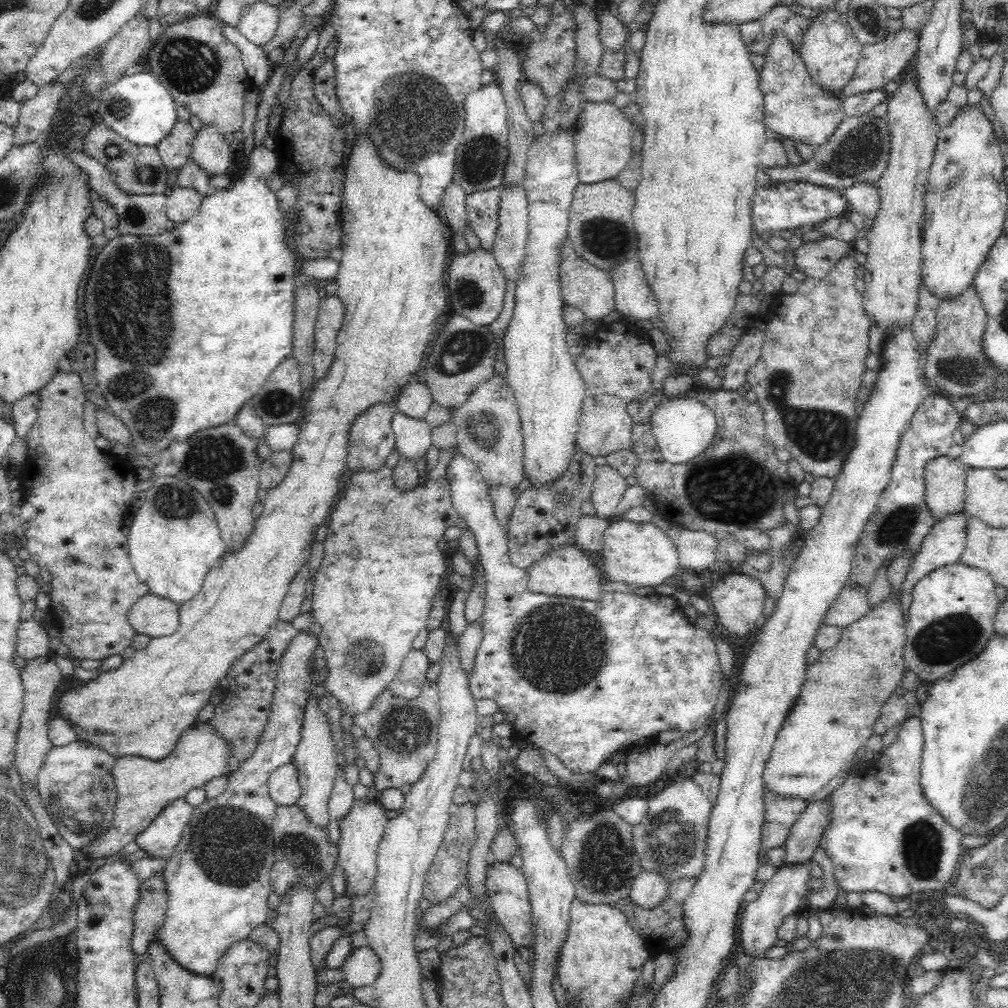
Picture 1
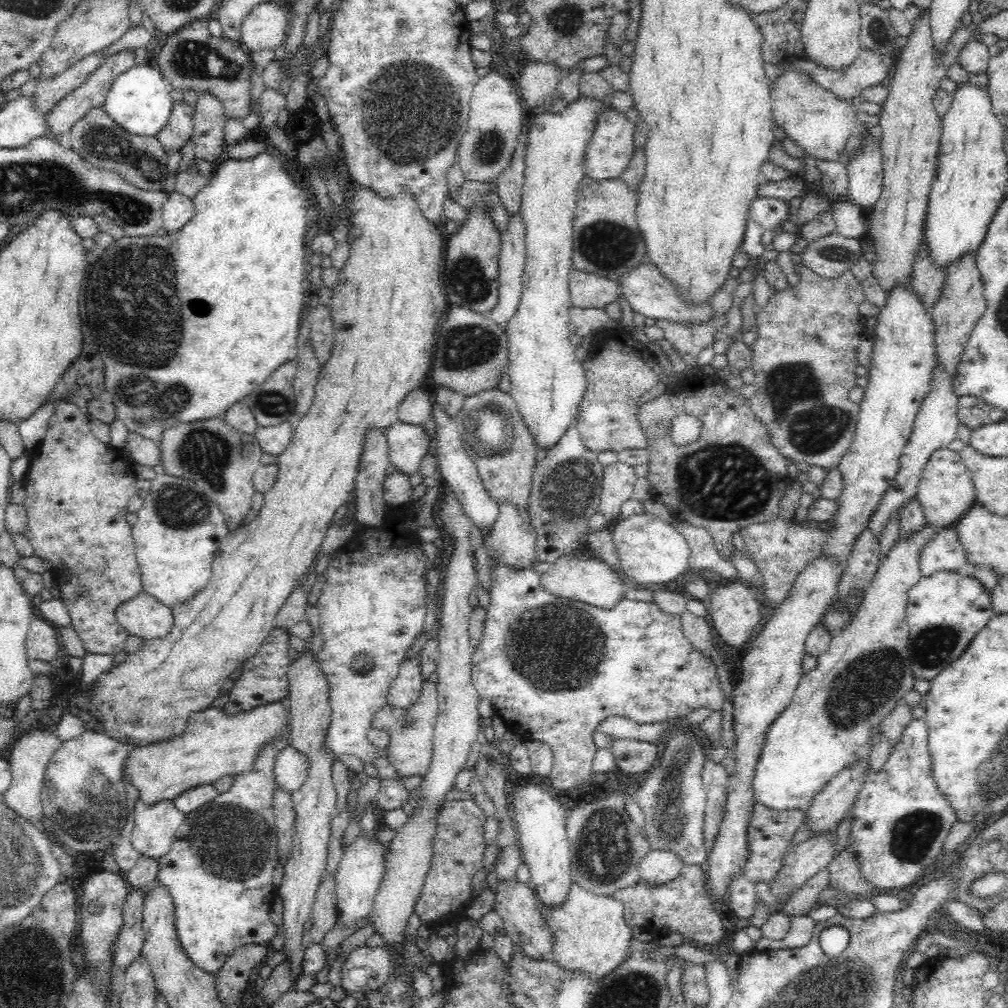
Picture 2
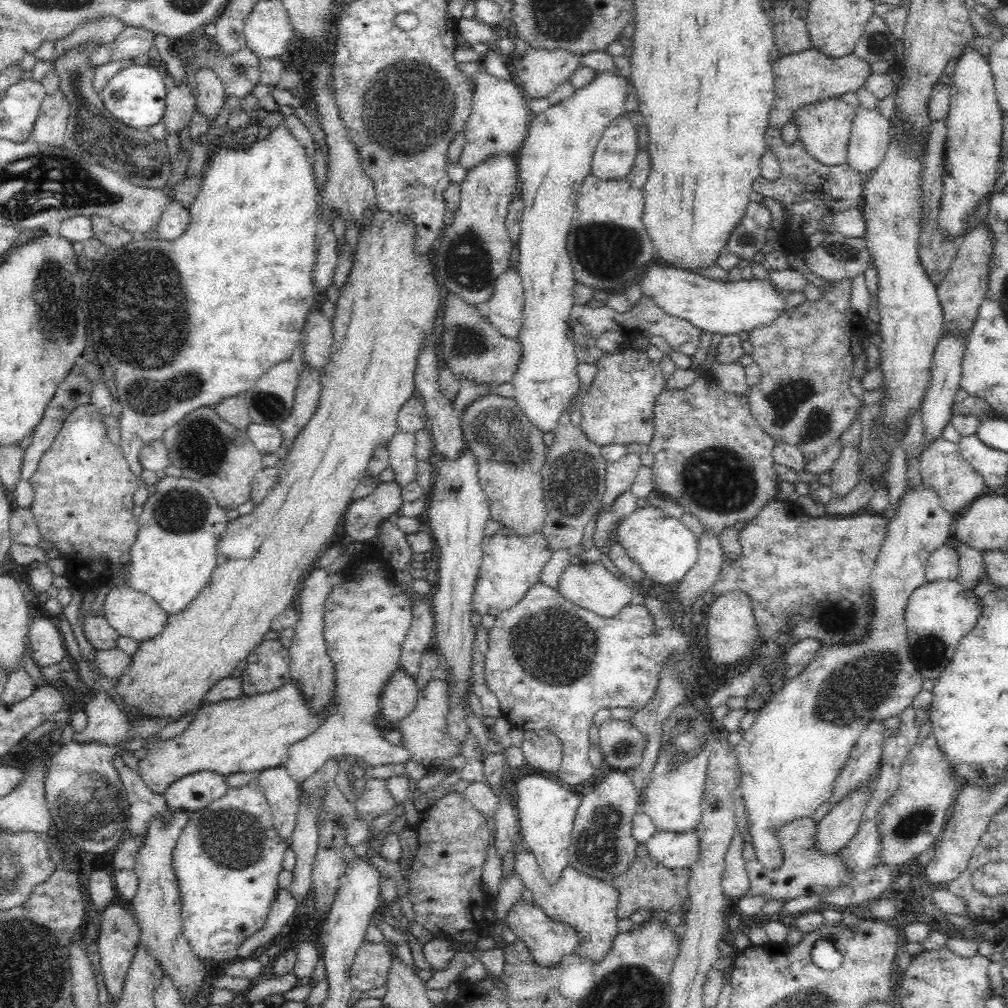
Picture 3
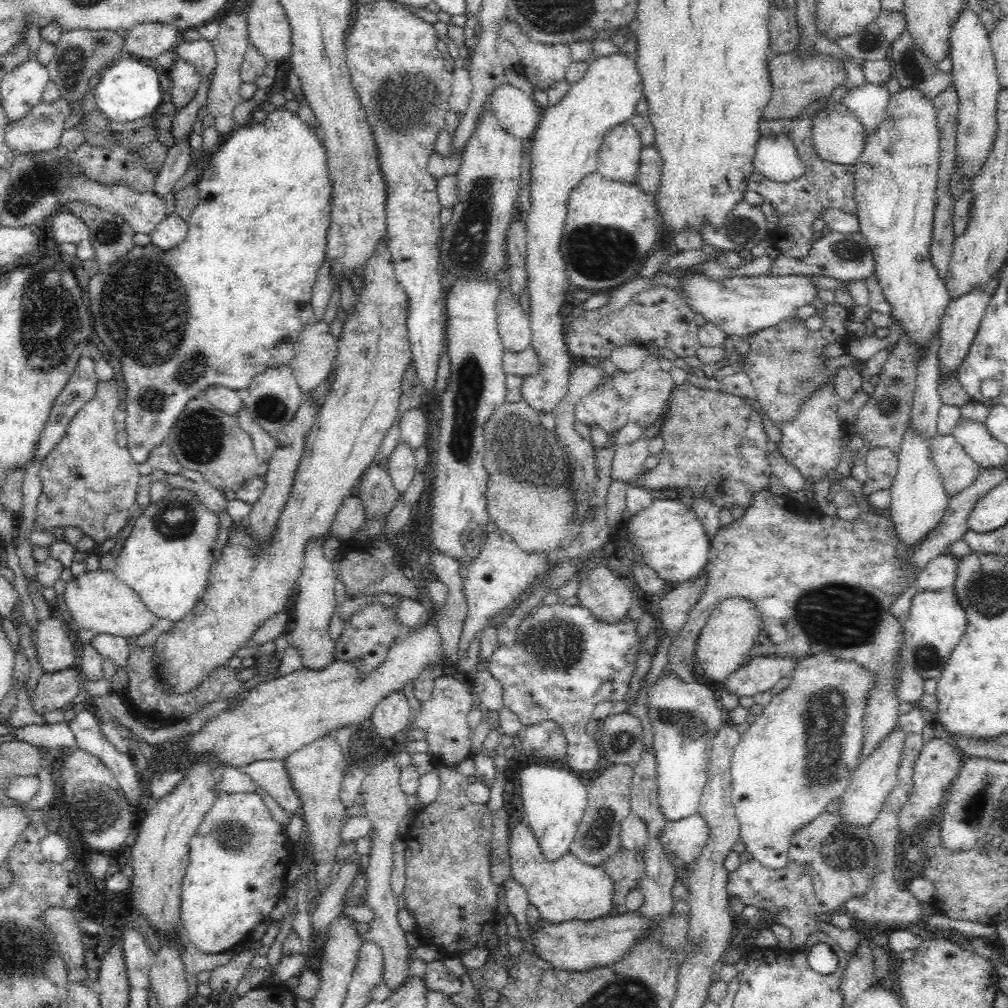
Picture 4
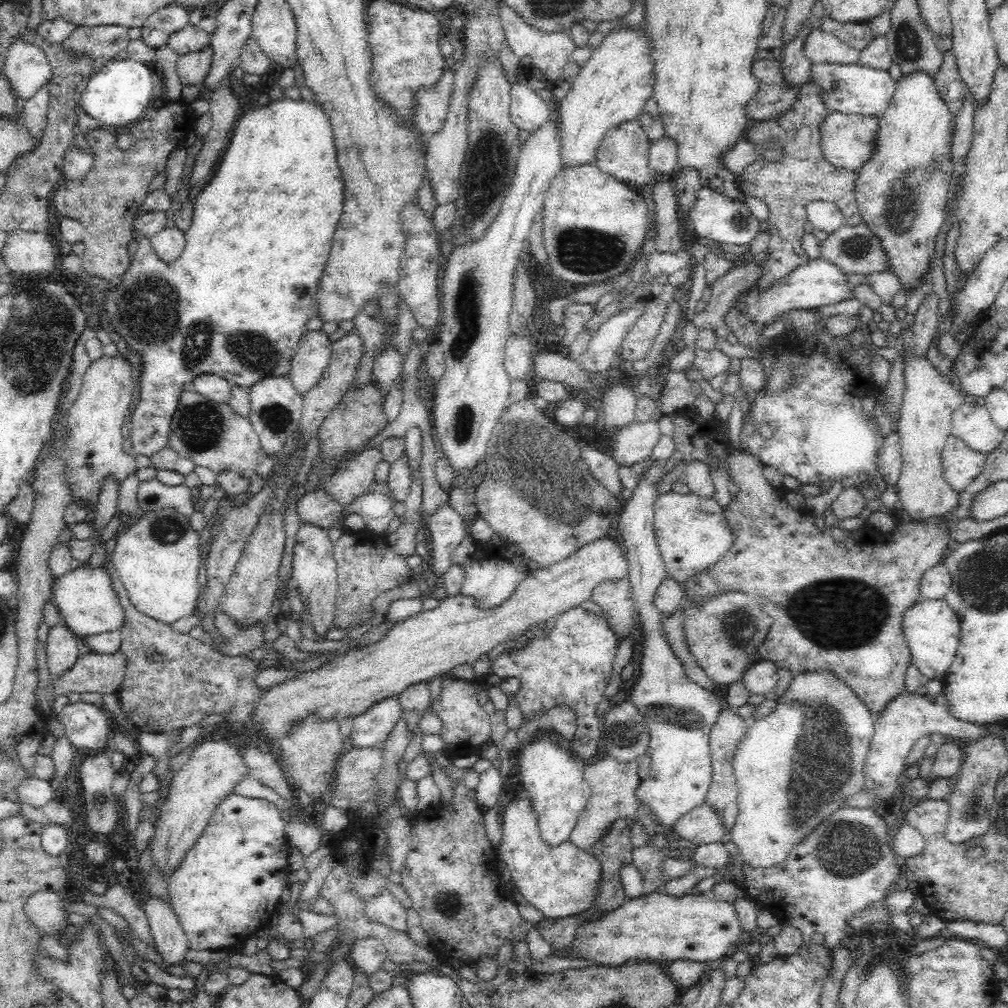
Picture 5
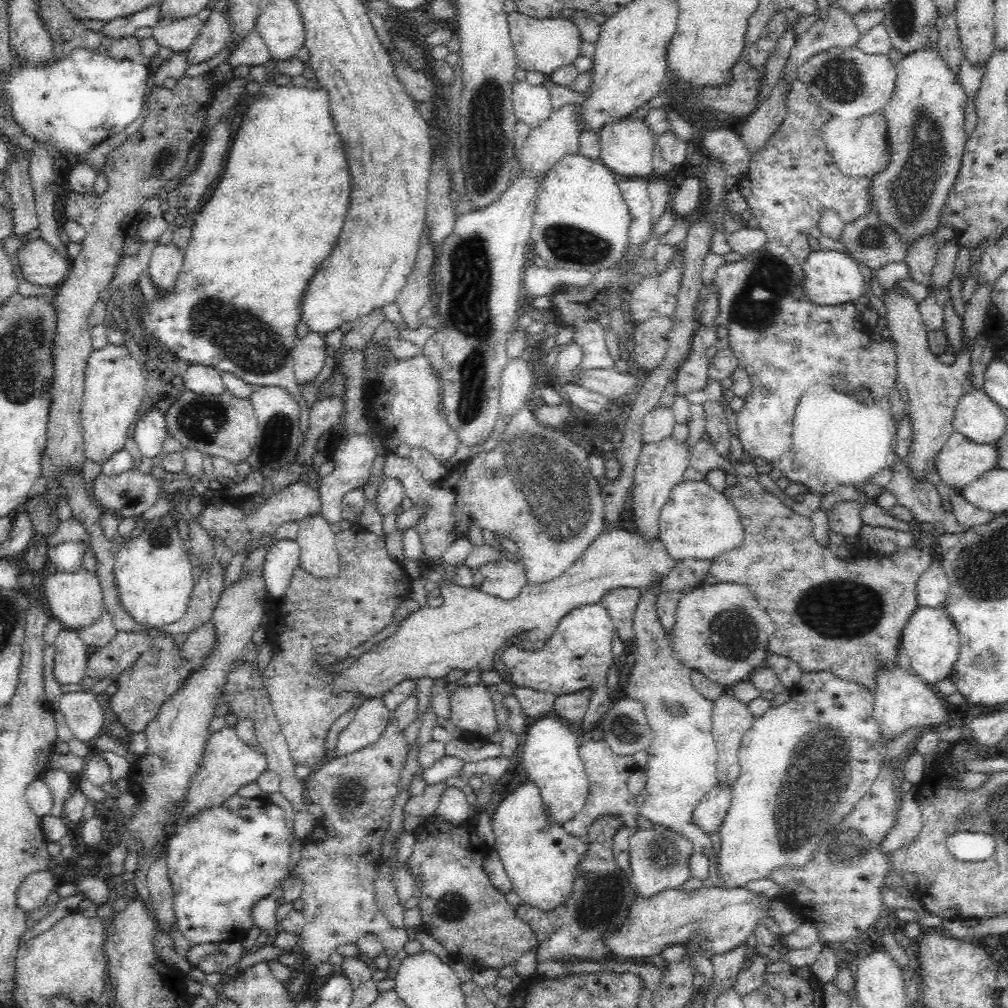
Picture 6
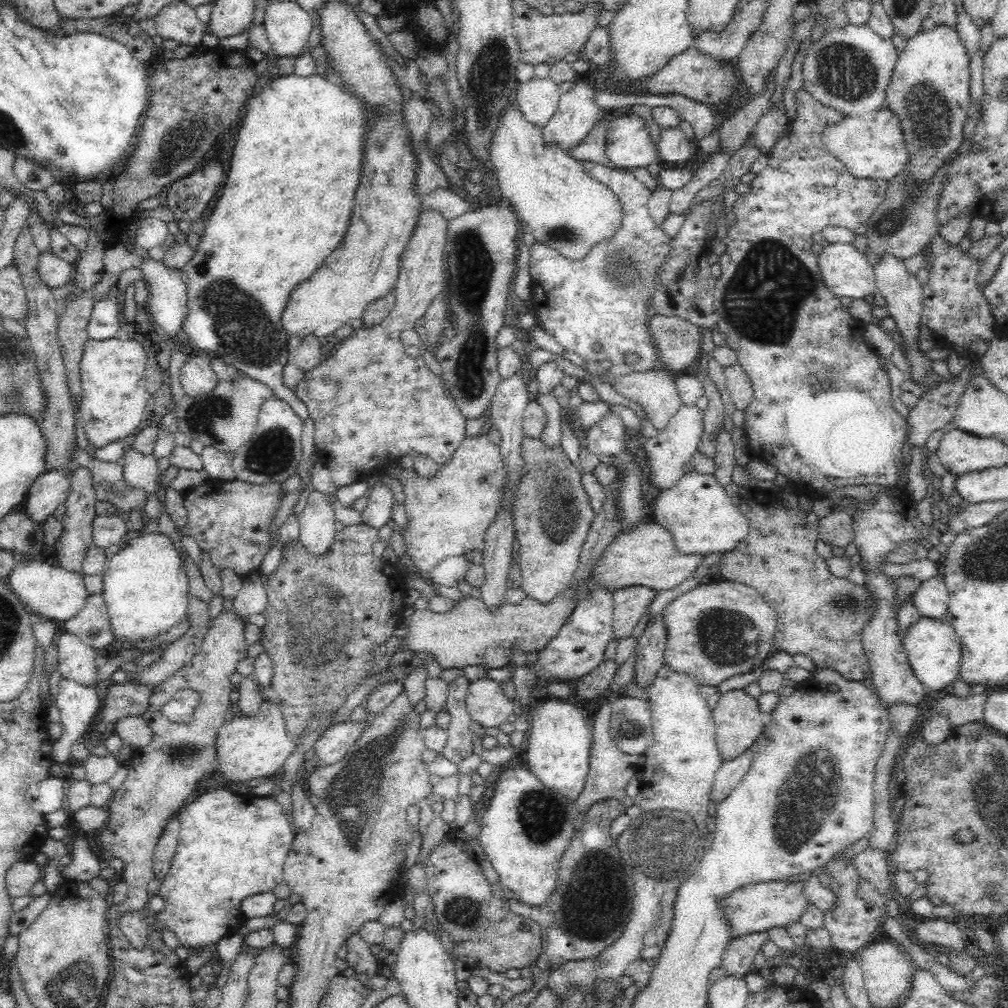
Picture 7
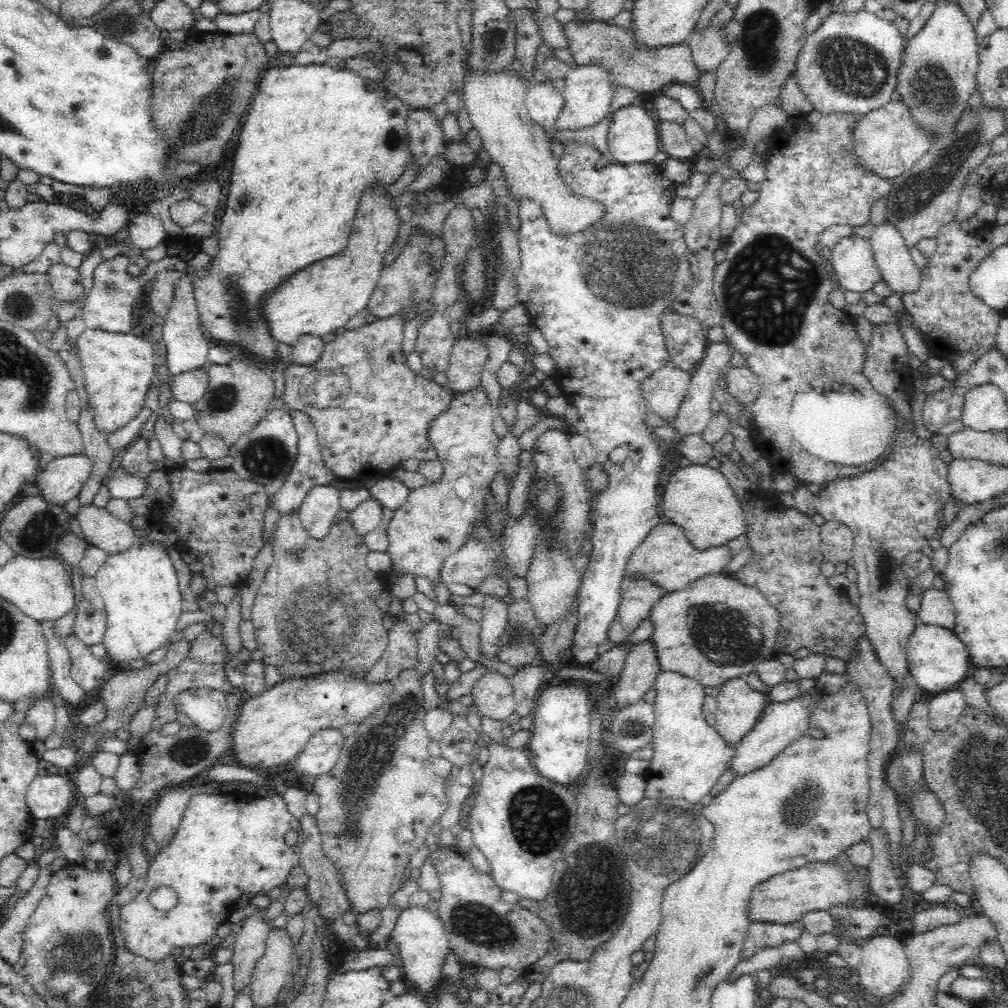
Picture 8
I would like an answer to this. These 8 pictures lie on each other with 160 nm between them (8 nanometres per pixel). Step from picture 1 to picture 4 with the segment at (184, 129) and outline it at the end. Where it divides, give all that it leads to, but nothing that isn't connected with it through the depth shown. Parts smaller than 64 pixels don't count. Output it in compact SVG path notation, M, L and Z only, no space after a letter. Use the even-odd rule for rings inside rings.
M176 57L174 64L168 70L171 81L171 101L181 109L192 100L203 76L196 70L192 63L186 62L183 58Z

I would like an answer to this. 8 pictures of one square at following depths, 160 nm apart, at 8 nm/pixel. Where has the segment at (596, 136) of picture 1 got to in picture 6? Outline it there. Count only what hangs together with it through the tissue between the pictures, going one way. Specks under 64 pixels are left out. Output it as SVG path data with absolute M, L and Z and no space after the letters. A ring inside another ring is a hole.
M624 118L605 124L600 130L601 152L599 160L622 177L650 178L653 171L653 148L656 135L640 119Z

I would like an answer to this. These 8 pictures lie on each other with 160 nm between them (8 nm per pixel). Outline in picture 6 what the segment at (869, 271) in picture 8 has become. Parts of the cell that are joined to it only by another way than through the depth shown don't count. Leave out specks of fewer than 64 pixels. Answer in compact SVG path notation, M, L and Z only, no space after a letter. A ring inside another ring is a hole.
M817 250L807 256L803 266L805 279L804 292L816 304L836 305L852 303L868 292L867 282L856 262L849 254L838 250Z

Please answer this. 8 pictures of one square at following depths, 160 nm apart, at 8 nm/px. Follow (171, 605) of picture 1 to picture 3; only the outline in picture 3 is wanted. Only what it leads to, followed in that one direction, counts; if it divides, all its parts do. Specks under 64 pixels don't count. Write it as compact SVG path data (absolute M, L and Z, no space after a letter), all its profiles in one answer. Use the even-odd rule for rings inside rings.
M120 584L107 590L104 598L102 615L108 625L112 626L120 636L132 638L138 642L155 638L168 624L169 616L160 605L146 593L134 590L128 584Z

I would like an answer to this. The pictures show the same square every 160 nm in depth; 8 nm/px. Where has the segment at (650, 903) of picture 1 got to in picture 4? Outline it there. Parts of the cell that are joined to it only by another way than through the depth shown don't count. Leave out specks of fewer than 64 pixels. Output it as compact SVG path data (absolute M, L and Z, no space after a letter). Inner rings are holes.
M697 811L686 818L668 821L664 834L660 835L660 843L667 856L685 872L699 858L709 838L710 827Z

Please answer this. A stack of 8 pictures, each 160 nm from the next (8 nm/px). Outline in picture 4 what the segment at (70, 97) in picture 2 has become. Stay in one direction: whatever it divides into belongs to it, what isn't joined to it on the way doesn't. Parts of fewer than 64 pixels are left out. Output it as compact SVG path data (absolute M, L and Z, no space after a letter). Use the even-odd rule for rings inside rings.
M60 97L51 103L40 101L24 118L8 120L4 128L7 148L20 154L55 153L68 116L70 102L67 99Z

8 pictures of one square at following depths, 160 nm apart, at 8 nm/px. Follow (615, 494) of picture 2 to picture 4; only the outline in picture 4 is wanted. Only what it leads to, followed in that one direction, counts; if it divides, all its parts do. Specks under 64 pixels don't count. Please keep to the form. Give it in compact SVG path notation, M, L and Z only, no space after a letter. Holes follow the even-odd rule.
M641 436L631 443L618 444L613 456L611 478L630 483L644 466L644 461L649 456L649 440Z

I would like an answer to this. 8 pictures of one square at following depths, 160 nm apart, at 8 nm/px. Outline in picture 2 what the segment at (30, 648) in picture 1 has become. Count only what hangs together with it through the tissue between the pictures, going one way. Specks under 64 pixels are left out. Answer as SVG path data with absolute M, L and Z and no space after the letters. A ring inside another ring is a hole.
M34 615L26 638L27 657L30 660L50 662L58 658L59 631L53 623Z

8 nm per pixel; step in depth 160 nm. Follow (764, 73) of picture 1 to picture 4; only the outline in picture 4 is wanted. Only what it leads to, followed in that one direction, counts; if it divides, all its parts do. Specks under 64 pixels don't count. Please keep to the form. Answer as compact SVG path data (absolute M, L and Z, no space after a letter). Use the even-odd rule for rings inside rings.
M832 103L820 112L818 111L812 121L812 144L816 153L827 162L836 164L855 165L859 162L867 143L867 130L860 119L847 106L840 103Z

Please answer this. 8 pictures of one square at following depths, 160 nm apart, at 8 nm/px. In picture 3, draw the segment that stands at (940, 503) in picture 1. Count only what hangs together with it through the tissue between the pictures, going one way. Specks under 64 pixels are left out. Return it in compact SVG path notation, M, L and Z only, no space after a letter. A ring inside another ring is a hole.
M936 438L921 452L921 477L926 487L932 487L940 497L943 507L959 514L987 491L984 477L960 454L959 443Z

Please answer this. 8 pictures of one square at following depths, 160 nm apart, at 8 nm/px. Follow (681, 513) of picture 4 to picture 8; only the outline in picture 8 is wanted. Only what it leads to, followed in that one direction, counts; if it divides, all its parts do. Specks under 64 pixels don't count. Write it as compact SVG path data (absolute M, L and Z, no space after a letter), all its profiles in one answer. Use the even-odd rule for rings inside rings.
M690 463L674 470L662 494L661 514L666 521L681 526L688 540L698 549L722 546L746 530L742 502L720 469Z

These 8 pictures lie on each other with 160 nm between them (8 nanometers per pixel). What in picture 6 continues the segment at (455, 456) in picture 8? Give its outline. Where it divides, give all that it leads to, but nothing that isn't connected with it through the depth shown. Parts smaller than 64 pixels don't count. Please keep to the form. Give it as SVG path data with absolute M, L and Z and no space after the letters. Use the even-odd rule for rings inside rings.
M524 405L512 418L512 422L507 424L504 432L504 439L500 441L500 444L489 451L480 451L476 454L469 454L469 456L458 462L458 464L452 466L446 478L442 478L438 483L430 483L427 481L423 474L412 464L412 461L408 458L400 457L394 454L394 452L388 452L385 456L385 462L383 464L384 478L394 478L401 482L403 487L403 494L405 498L410 499L413 503L413 507L426 507L426 512L422 514L422 518L414 524L414 529L418 532L420 537L420 543L422 543L422 555L421 560L425 566L435 563L440 560L441 556L448 550L448 547L459 540L462 537L468 537L468 532L473 525L480 527L482 530L491 530L493 532L499 532L503 536L512 539L519 548L520 562L524 565L524 575L526 575L526 583L532 583L532 585L542 585L545 582L550 582L555 578L558 578L561 574L564 574L578 557L592 544L592 541L602 533L604 529L604 513L602 513L603 500L601 496L601 486L596 483L596 478L591 475L590 467L587 463L586 450L582 447L573 445L559 429L552 427L544 427L538 423L535 415L532 412L532 405Z

